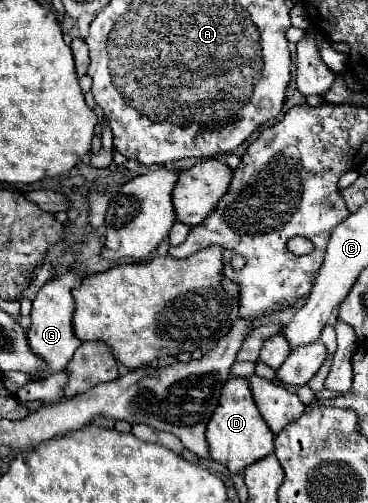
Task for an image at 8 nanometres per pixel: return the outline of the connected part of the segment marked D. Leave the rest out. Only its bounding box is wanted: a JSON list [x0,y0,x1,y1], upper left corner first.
[207,375,275,473]

